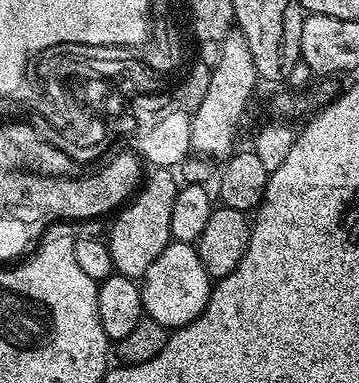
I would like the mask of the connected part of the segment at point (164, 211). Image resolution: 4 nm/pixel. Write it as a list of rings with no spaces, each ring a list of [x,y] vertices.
[[[153,168],[144,175],[139,189],[116,211],[117,219],[107,233],[109,251],[116,273],[134,280],[145,277],[147,268],[171,241],[171,208],[179,189],[179,178],[172,169]]]

